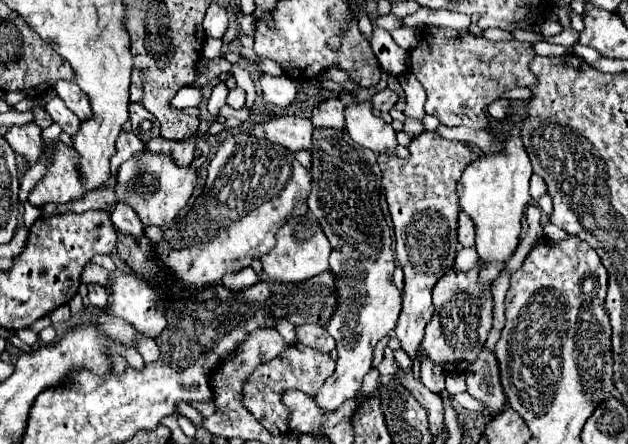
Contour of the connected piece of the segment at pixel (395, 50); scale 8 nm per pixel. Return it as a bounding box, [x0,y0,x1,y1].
[370,26,408,74]

